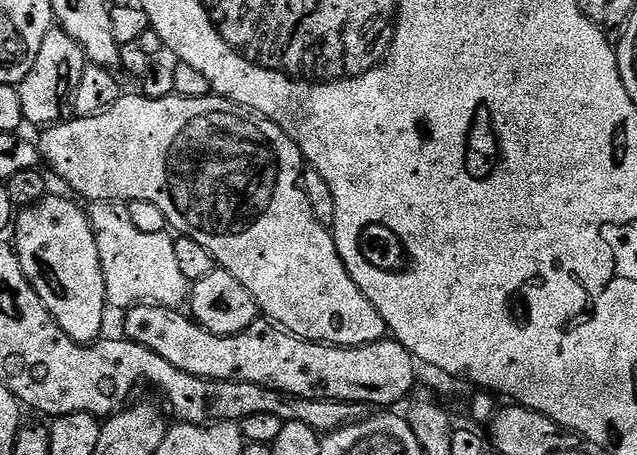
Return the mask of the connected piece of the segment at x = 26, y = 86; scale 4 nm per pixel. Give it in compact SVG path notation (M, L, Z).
M52 27L48 35L44 35L44 43L40 43L40 55L36 55L32 71L28 71L26 78L16 87L25 124L49 127L63 120L73 110L74 92L80 87L80 75L84 75L87 64L80 43L61 27Z

